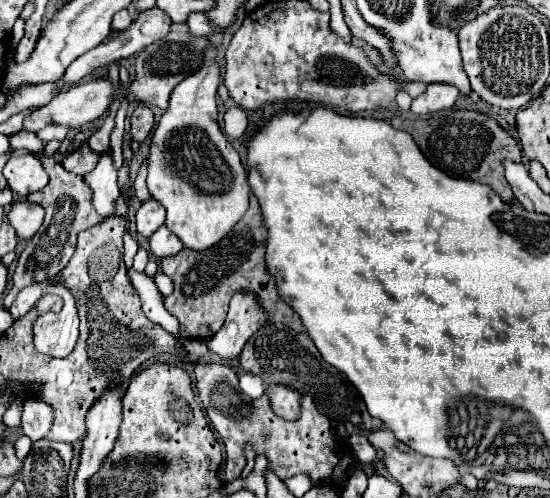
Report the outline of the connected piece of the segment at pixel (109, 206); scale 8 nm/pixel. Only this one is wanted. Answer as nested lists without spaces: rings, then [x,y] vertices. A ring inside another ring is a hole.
[[[102,152],[96,168],[84,176],[94,192],[94,208],[102,216],[114,214],[114,202],[118,196],[122,196],[118,184],[116,184],[116,166],[110,156],[110,152]]]

